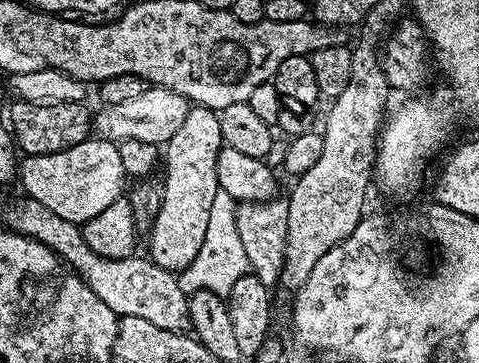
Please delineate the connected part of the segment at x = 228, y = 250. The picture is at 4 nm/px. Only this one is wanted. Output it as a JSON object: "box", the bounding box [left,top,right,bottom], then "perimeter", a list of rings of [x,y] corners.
{"box":[177,190,249,297],"perimeter":[[[219,190],[217,197],[213,197],[213,203],[209,205],[209,223],[205,225],[201,249],[197,249],[193,261],[177,275],[181,289],[187,296],[198,291],[212,291],[225,297],[231,292],[233,285],[237,285],[237,281],[241,281],[241,277],[248,274],[249,257],[245,257],[245,249],[241,245],[241,236],[238,235],[235,224],[236,206],[235,200],[224,191]]]}

